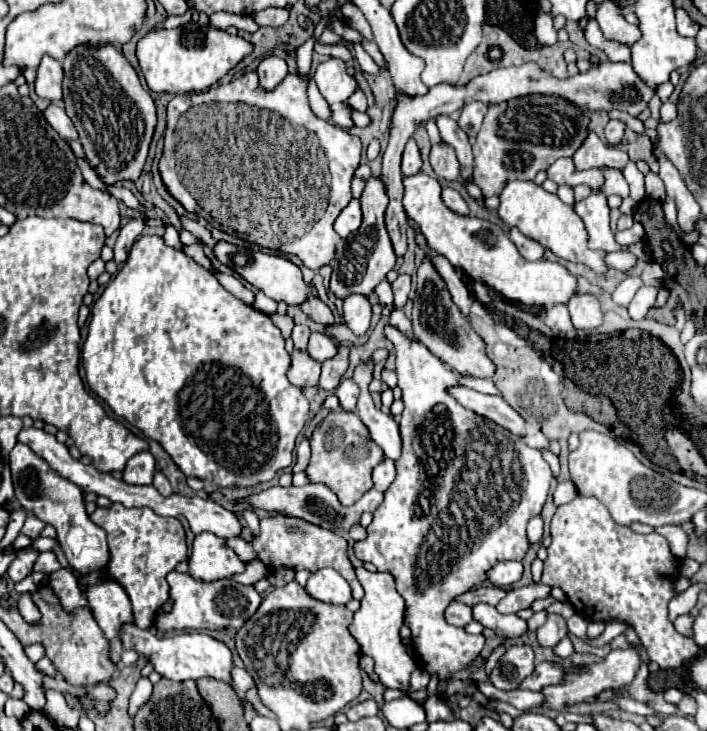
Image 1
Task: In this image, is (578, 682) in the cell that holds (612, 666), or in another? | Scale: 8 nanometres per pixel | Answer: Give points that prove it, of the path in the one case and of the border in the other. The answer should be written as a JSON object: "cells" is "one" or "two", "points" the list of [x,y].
{"cells":"one","points":[[596,677]]}

